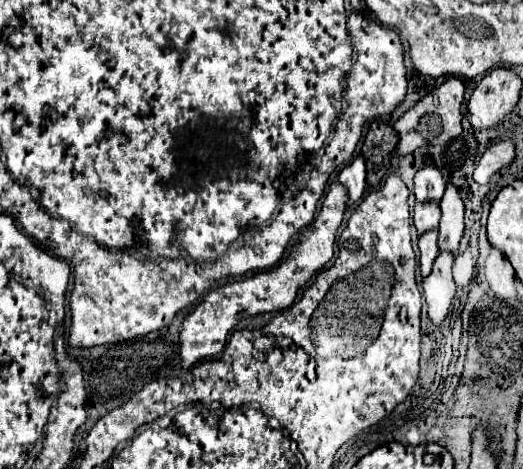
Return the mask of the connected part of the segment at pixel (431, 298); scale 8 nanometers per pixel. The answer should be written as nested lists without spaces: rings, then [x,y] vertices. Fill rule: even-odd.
[[[441,251],[433,263],[431,275],[423,279],[423,295],[429,307],[429,319],[433,325],[439,325],[451,305],[455,295],[455,281],[453,281],[453,267],[455,255],[449,251]]]

